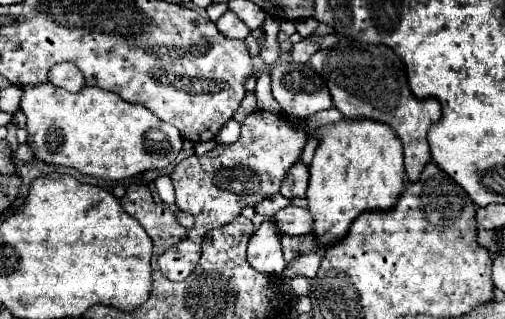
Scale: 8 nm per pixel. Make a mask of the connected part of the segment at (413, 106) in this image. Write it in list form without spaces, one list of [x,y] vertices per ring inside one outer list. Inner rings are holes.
[[[362,42],[338,44],[334,50],[320,50],[312,56],[312,68],[326,80],[334,106],[344,118],[368,118],[388,124],[404,146],[406,174],[410,182],[416,182],[424,166],[432,160],[426,140],[426,132],[442,118],[440,104],[436,100],[416,100],[408,88],[406,70],[402,60],[384,46],[364,46]]]

